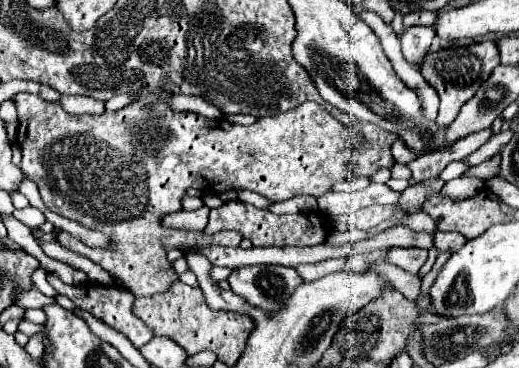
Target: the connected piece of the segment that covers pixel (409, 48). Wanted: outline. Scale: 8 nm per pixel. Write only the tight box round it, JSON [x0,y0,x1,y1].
[402,27,434,67]

